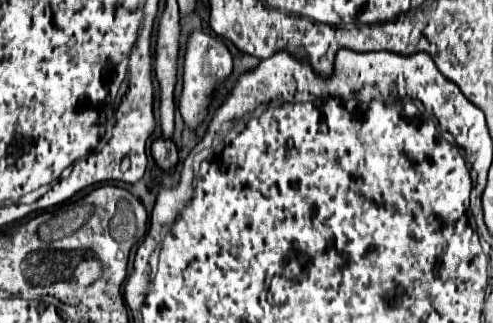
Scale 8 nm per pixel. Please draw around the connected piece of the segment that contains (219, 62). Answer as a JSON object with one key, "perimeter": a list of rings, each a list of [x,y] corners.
{"perimeter":[[[194,30],[190,32],[188,40],[186,40],[186,52],[184,52],[184,80],[182,80],[182,92],[178,96],[178,110],[184,118],[184,122],[194,128],[198,126],[208,112],[208,102],[210,102],[210,94],[214,90],[214,86],[222,80],[226,80],[232,74],[232,54],[228,52],[226,44],[216,38],[210,36],[202,30]]]}

